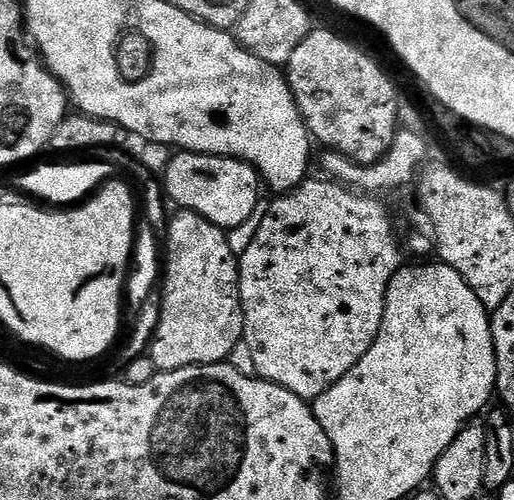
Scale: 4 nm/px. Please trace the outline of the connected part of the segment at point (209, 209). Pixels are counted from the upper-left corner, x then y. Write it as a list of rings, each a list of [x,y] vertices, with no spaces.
[[[182,152],[170,155],[163,173],[164,195],[174,200],[178,209],[194,212],[207,222],[223,229],[243,226],[255,206],[263,198],[263,181],[250,164],[234,156],[208,156],[202,152]]]

